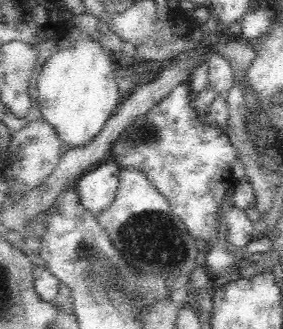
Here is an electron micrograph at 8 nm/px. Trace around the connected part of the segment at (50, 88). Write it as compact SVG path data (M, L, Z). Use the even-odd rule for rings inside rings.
M92 37L71 40L66 48L54 53L50 60L43 66L37 80L38 114L48 122L63 144L70 148L82 148L89 145L102 132L109 118L120 104L120 91L114 78L116 59L104 44Z

